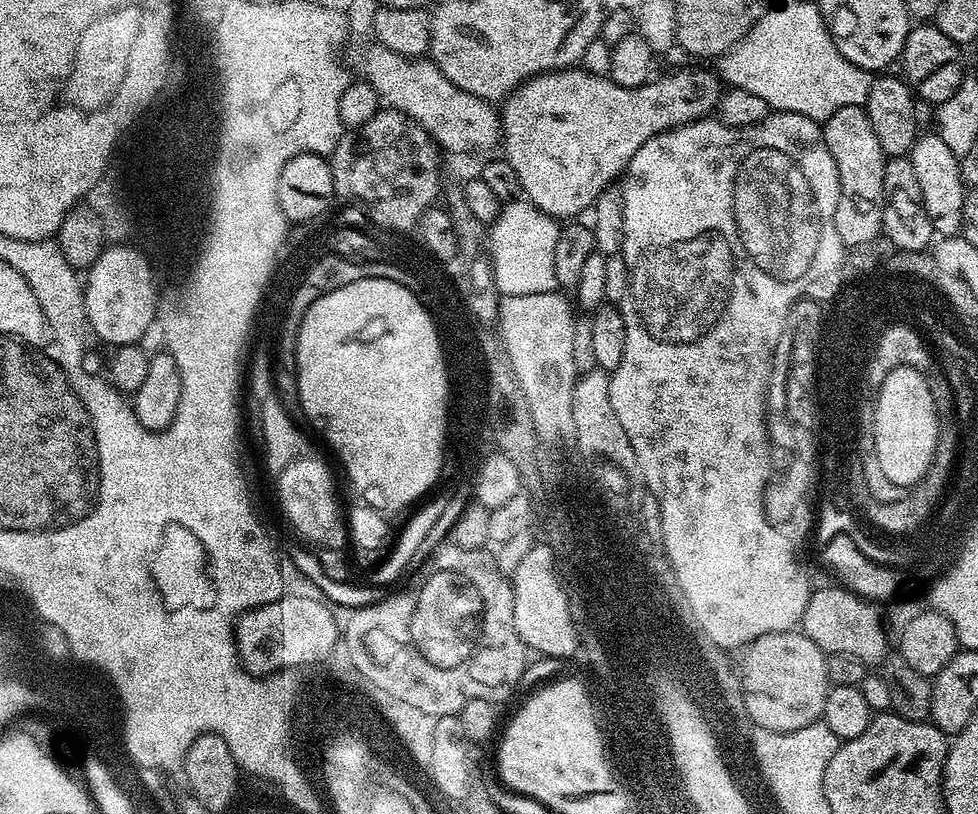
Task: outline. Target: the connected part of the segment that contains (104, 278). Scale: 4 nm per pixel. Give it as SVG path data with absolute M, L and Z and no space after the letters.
M128 242L113 244L113 248L112 245L105 247L104 253L87 269L83 281L87 327L91 335L93 332L108 346L140 344L146 328L158 316L156 276L152 273L151 262L139 252L139 247Z

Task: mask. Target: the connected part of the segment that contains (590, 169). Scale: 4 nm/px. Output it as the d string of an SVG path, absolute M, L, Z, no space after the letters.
M577 66L575 68L559 68L556 72L541 72L540 75L530 77L520 87L515 88L503 101L504 109L501 107L498 112L502 129L502 149L504 148L502 156L503 159L510 162L510 166L514 166L514 171L518 174L521 193L529 202L538 206L538 210L542 210L547 216L555 216L560 222L579 217L576 216L579 212L587 213L591 209L592 205L596 203L598 194L602 194L602 190L613 187L623 177L624 169L627 168L630 158L634 158L634 154L638 154L638 150L646 142L650 142L650 138L671 128L680 128L683 124L693 124L696 120L711 117L717 111L722 95L722 81L715 71L707 72L704 68L680 68L677 72L668 72L665 76L658 76L649 79L648 83L637 88L627 88L618 86L618 82L614 82L608 76L599 76Z

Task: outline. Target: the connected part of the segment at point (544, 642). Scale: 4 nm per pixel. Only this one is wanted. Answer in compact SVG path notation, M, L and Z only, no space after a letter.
M533 543L510 579L514 594L514 630L518 630L518 638L522 638L525 648L544 658L575 657L578 645L570 606L548 545Z

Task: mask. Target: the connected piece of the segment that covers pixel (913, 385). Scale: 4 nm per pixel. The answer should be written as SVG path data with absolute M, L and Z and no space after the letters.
M917 369L890 370L879 381L880 393L874 396L870 442L872 439L872 444L876 447L873 448L874 455L897 489L917 484L934 458L935 443L938 442L938 419L928 381L929 377Z

